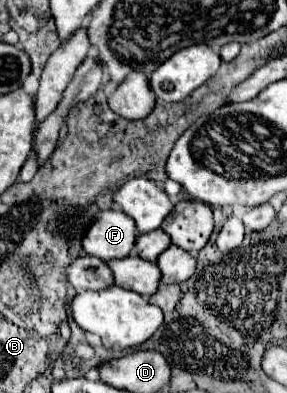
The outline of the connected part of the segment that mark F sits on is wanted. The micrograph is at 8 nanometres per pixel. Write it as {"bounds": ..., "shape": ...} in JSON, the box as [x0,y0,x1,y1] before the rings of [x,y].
{"bounds":[83,209,137,261],"shape":[[[119,209],[101,211],[83,239],[83,249],[103,261],[121,259],[133,253],[137,235],[137,227],[129,215]]]}

